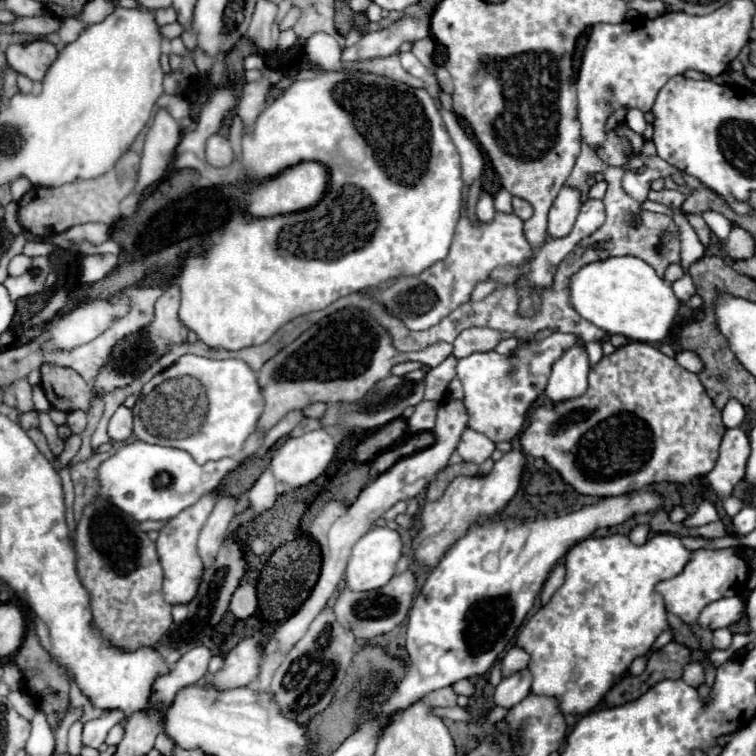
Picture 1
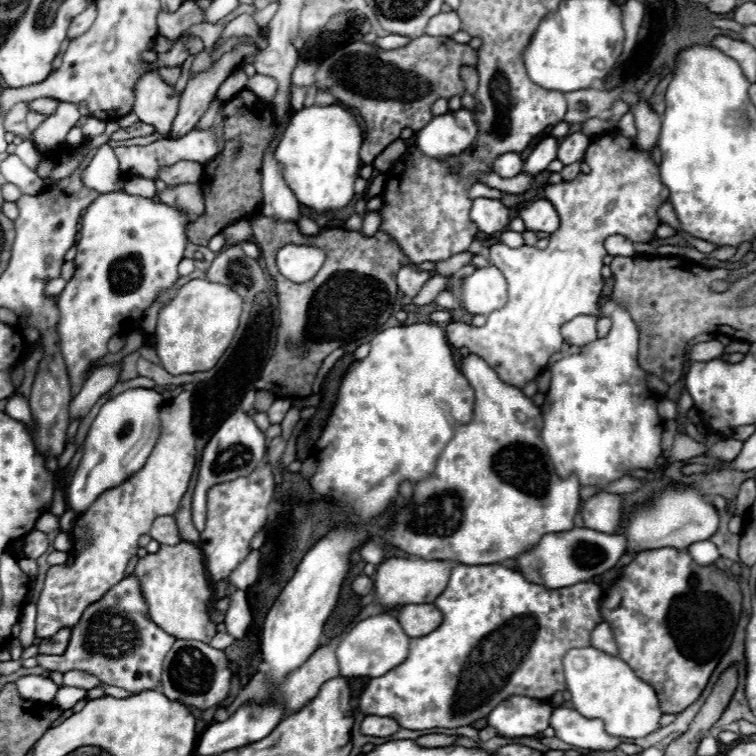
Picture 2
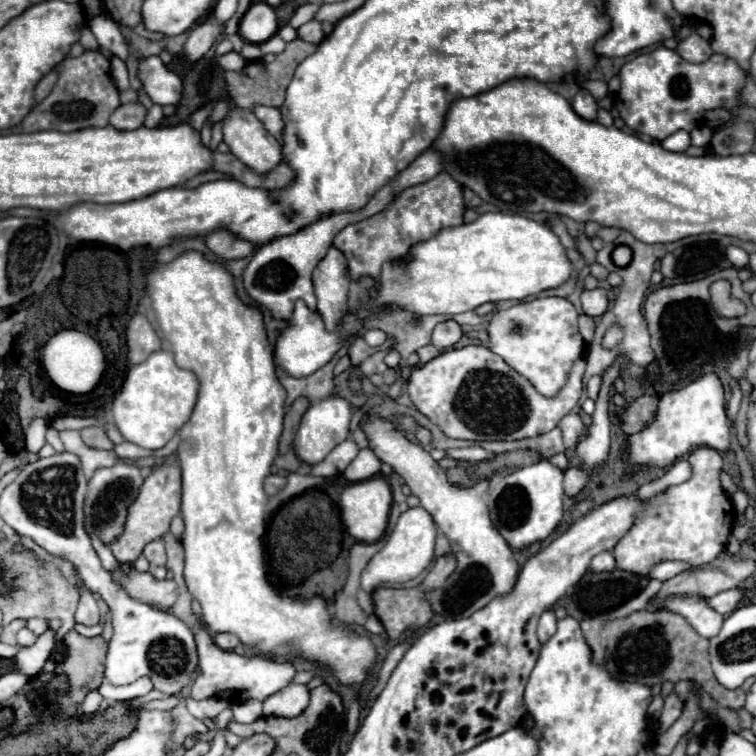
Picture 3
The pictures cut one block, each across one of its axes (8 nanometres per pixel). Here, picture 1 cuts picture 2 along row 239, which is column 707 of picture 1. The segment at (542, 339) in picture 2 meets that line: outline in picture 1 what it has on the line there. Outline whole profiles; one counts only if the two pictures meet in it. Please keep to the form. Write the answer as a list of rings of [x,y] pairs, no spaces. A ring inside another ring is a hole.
[[[722,548],[722,550],[696,550],[690,558],[690,562],[686,564],[686,568],[670,578],[670,580],[662,580],[656,584],[658,592],[664,596],[666,602],[666,610],[670,614],[676,614],[684,624],[688,624],[688,628],[694,632],[694,636],[700,640],[700,646],[704,652],[712,652],[712,630],[702,628],[702,624],[698,624],[698,616],[702,612],[702,608],[706,608],[708,604],[726,598],[726,596],[736,596],[744,590],[746,582],[748,582],[748,566],[746,562],[734,552],[734,548]]]

